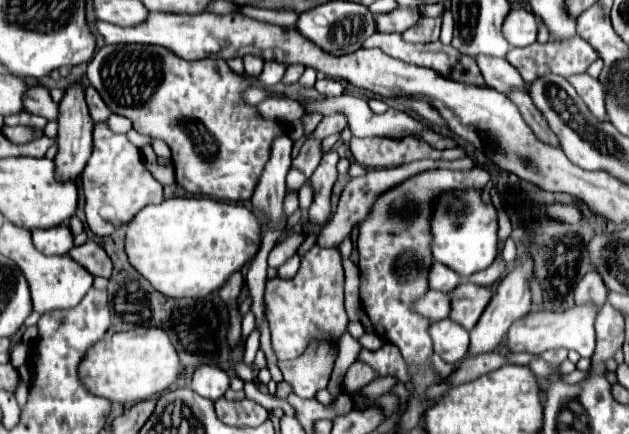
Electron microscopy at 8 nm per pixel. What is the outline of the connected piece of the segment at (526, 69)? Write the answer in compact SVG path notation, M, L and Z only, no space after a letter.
M574 35L568 41L550 39L548 43L538 43L536 41L528 47L522 47L522 49L510 49L506 59L518 69L518 73L522 75L522 79L526 83L532 83L532 81L536 81L536 79L540 79L548 73L556 73L556 75L562 75L562 77L568 77L572 73L584 73L588 69L588 65L598 59L598 53L584 39Z

